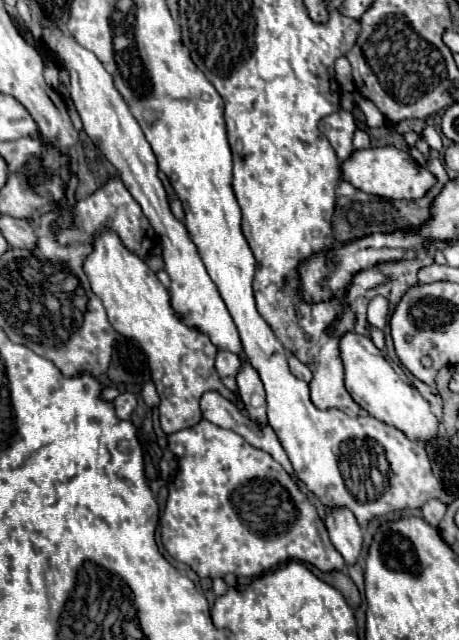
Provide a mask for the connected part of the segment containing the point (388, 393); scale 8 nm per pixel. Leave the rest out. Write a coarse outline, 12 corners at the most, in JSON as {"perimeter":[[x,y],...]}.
{"perimeter":[[369,336],[341,338],[345,388],[409,440],[439,420]]}

